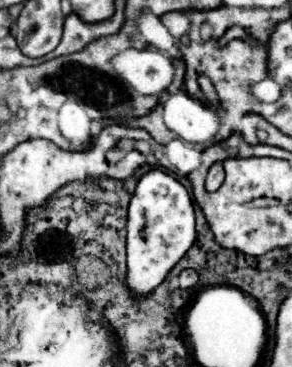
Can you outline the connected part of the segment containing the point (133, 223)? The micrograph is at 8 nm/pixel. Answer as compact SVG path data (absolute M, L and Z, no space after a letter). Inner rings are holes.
M151 170L139 182L127 218L127 276L131 298L149 296L195 242L195 212L189 192L173 176Z

